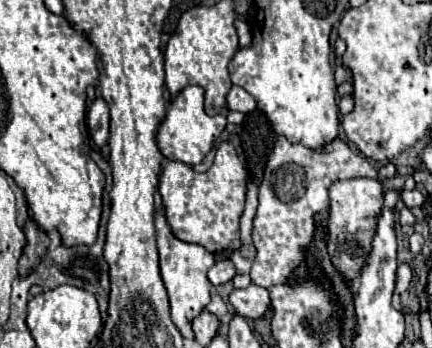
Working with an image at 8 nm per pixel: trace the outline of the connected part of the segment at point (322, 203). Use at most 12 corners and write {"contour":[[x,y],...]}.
{"contour":[[274,137],[260,179],[250,271],[284,285],[314,241],[334,181],[376,177],[340,137]]}

